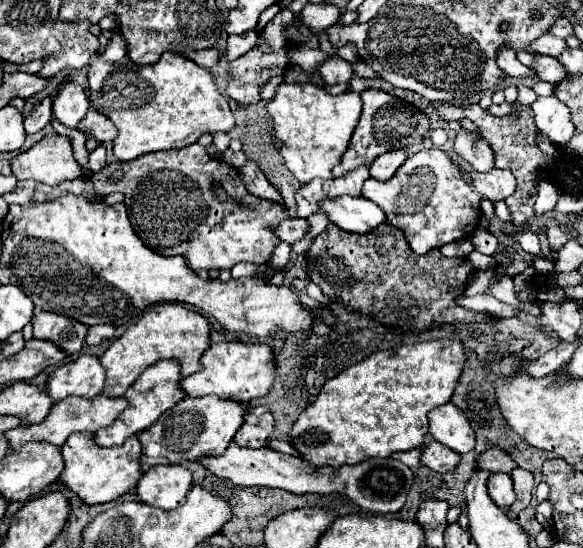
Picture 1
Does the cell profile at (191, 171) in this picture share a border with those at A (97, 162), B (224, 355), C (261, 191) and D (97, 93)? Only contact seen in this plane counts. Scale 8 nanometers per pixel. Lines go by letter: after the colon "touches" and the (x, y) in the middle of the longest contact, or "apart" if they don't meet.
A: touches (98, 170)
B: apart
C: touches (253, 194)
D: touches (156, 151)

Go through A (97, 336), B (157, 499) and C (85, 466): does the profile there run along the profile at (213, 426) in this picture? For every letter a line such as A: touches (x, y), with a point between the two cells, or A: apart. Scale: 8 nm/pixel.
A: apart
B: touches (164, 464)
C: touches (141, 453)

